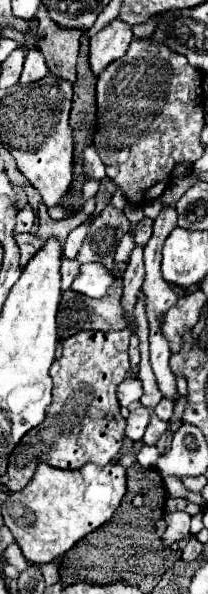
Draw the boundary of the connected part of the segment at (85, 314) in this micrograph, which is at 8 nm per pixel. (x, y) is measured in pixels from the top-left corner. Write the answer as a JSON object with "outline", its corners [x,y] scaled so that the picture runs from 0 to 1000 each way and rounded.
{"outline":[[[572,465],[524,481],[514,495],[476,505],[428,505],[418,498],[370,498],[351,488],[313,488],[293,498],[274,525],[274,569],[293,579],[313,569],[389,556],[591,556],[611,539],[582,525],[582,471]]]}

